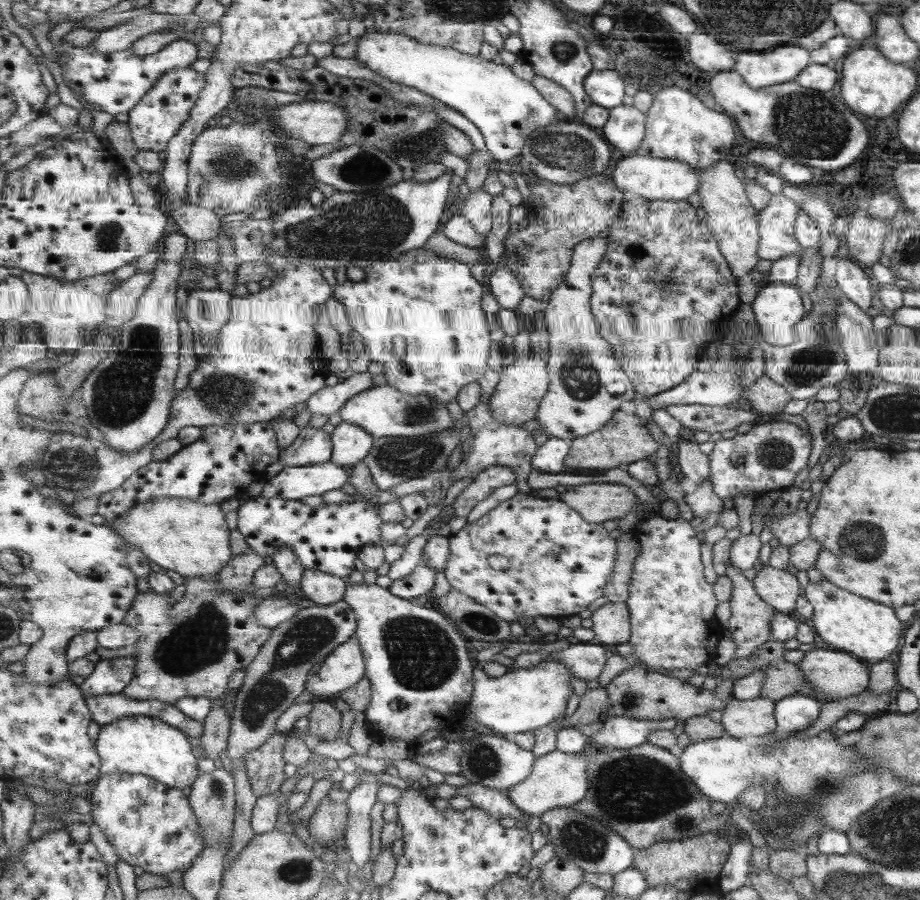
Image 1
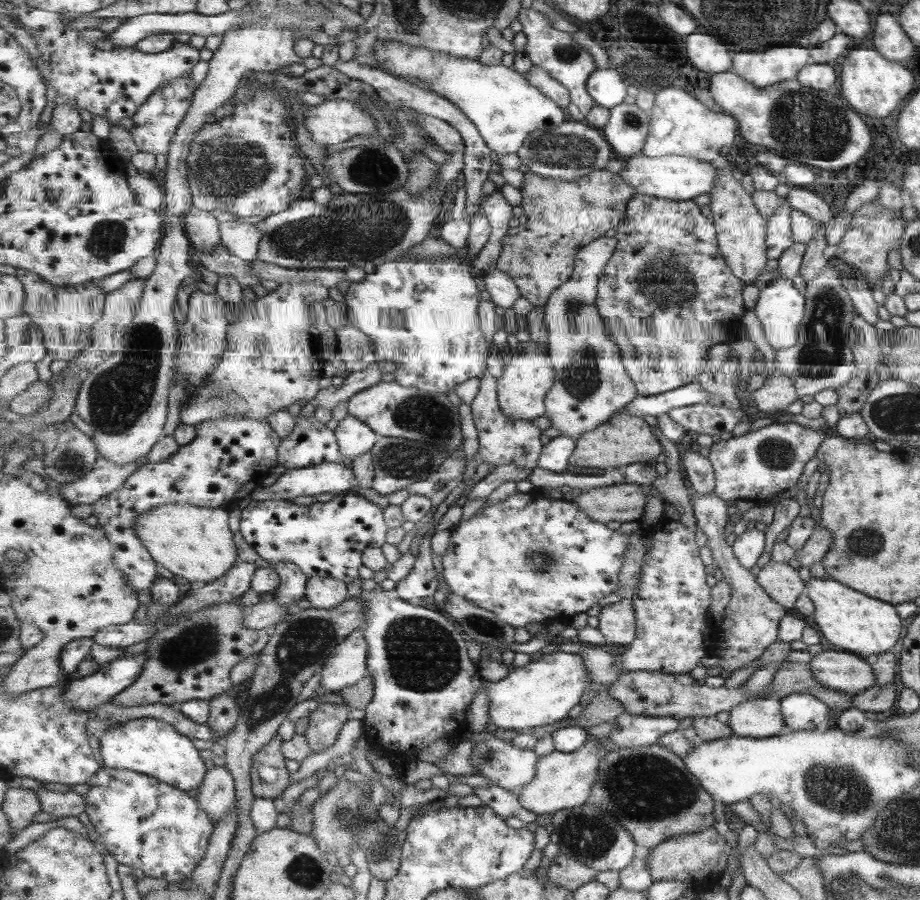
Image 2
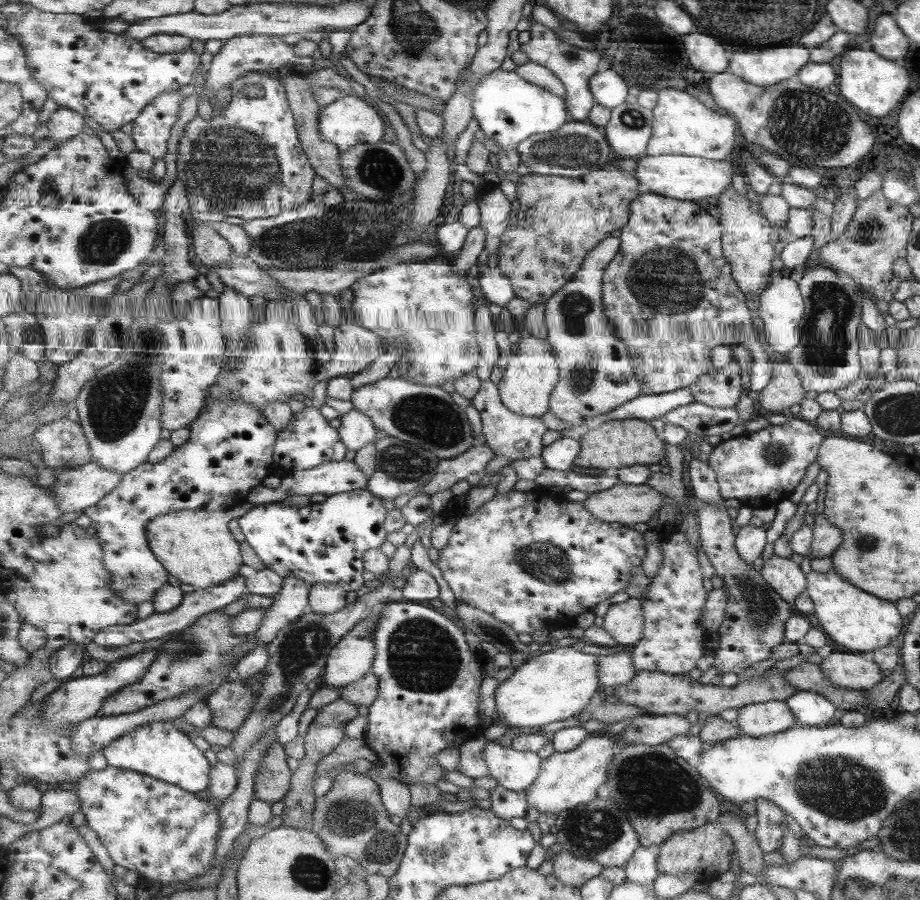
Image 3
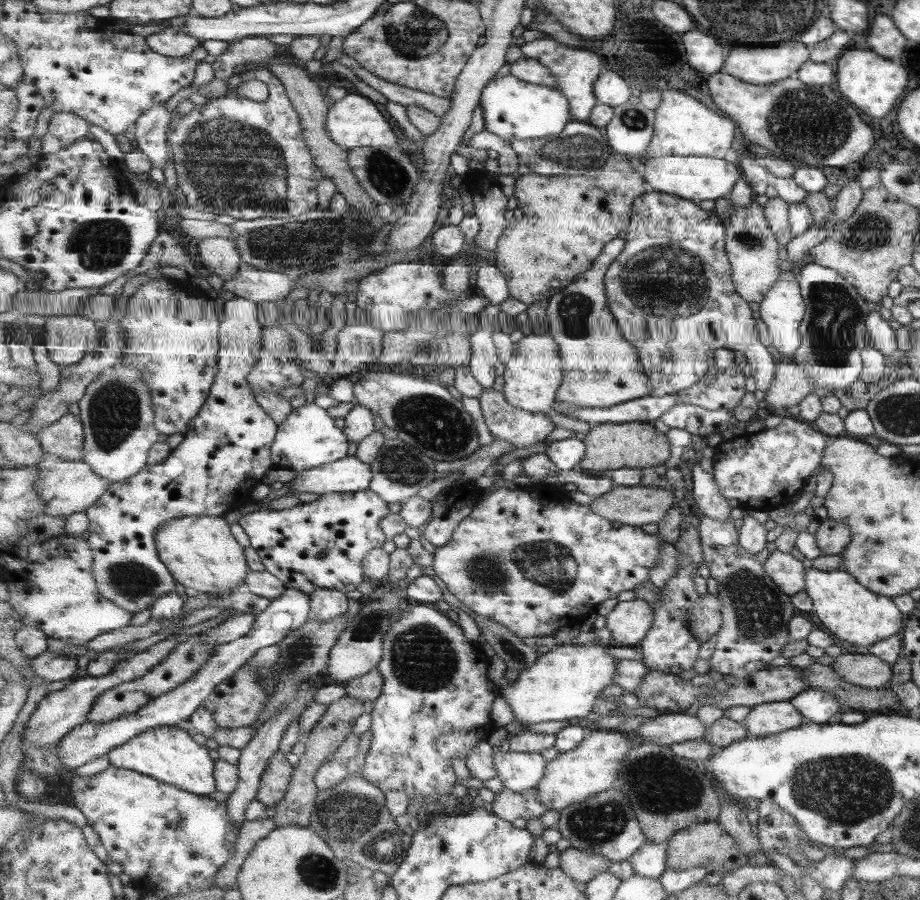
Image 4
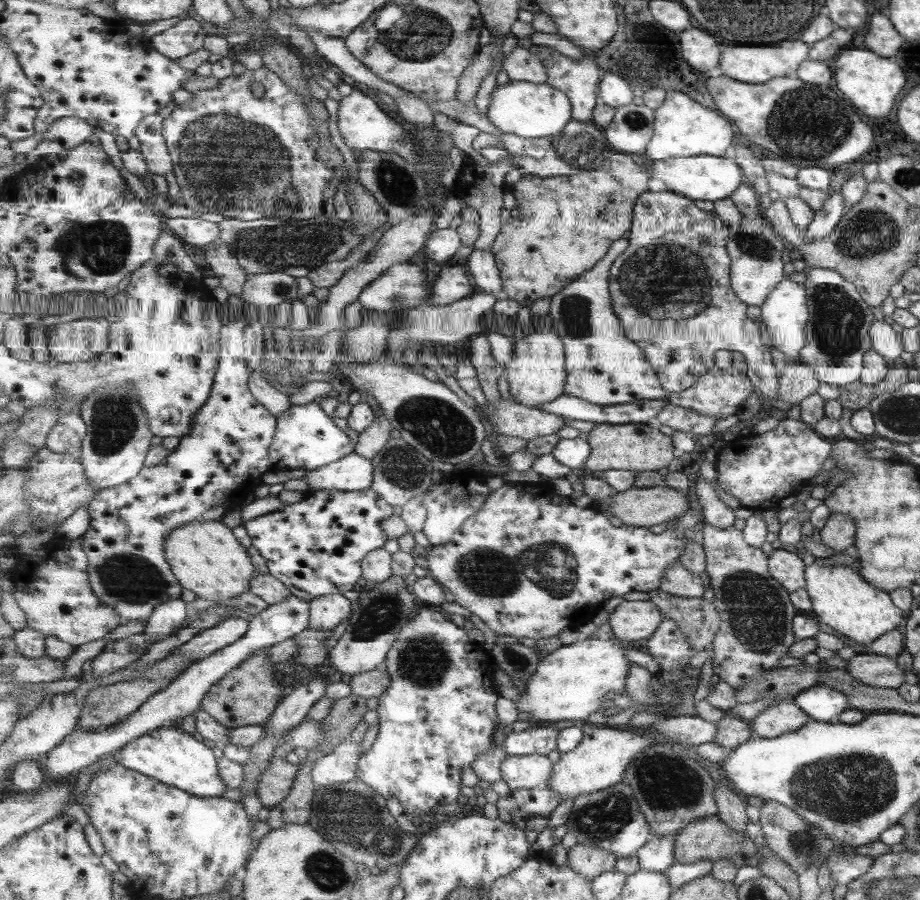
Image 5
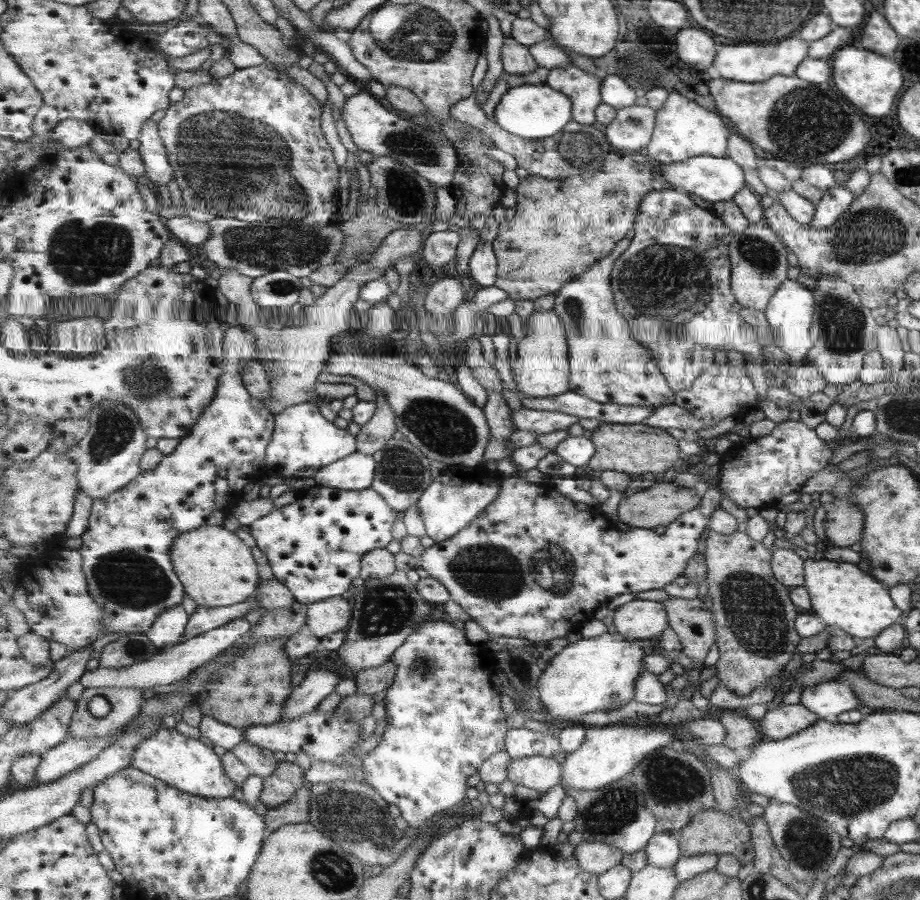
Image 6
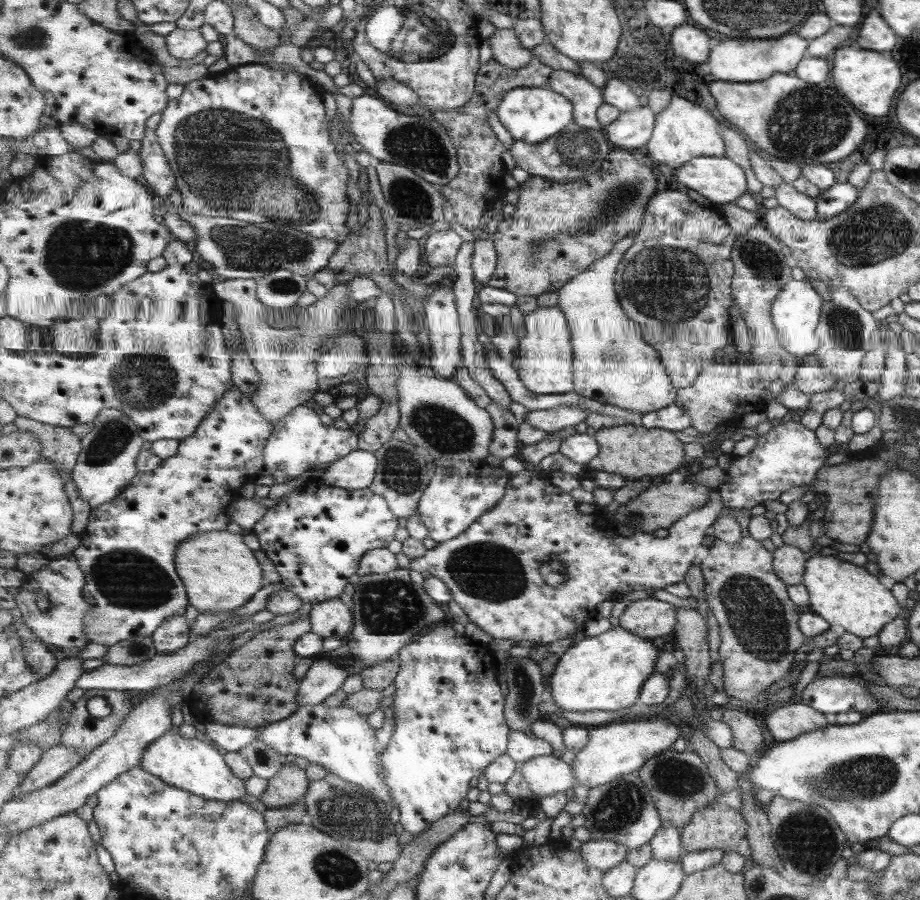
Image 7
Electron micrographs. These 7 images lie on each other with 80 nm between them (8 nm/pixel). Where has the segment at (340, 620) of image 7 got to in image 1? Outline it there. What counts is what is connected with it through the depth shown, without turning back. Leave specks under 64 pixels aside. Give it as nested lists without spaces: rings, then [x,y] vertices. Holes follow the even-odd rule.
[[[306,568],[300,582],[301,593],[315,604],[329,606],[344,600],[347,580],[319,569]]]

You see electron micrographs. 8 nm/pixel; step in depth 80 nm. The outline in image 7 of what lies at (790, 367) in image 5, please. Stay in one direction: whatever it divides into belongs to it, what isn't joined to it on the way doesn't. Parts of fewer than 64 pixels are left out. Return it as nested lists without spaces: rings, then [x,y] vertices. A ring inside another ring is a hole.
[[[811,358],[811,364],[798,362],[792,386],[800,393],[810,395],[821,391],[831,391],[831,387],[836,381],[834,376],[831,376],[827,370],[821,368],[818,362]]]

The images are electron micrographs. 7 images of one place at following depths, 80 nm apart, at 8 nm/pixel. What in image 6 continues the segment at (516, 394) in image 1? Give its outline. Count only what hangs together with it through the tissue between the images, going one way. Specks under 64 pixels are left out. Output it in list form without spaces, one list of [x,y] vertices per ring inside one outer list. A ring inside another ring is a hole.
[[[553,311],[536,312],[523,321],[526,337],[515,347],[518,357],[512,362],[516,389],[527,397],[543,399],[571,391],[570,352],[567,329]]]

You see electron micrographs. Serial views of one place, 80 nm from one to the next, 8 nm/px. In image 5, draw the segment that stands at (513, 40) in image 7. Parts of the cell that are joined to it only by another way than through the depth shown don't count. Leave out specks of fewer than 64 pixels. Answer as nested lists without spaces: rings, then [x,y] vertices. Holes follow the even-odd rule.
[[[515,47],[504,61],[504,70],[510,79],[533,83],[547,83],[548,69],[529,49]]]

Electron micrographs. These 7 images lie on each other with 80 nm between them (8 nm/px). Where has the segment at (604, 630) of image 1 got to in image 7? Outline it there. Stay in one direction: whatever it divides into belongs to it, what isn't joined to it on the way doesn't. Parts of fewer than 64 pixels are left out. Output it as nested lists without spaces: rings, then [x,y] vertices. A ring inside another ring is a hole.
[[[655,596],[630,602],[619,617],[620,626],[647,639],[671,634],[677,624],[677,608]]]

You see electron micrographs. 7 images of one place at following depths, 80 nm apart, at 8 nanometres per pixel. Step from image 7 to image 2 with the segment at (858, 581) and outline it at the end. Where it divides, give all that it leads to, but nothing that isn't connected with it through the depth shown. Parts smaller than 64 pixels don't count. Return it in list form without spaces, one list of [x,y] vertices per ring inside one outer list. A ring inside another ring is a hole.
[[[828,576],[822,579],[809,577],[804,583],[807,598],[814,606],[813,622],[828,647],[865,658],[872,654],[884,654],[901,636],[901,620],[886,601],[855,592]]]

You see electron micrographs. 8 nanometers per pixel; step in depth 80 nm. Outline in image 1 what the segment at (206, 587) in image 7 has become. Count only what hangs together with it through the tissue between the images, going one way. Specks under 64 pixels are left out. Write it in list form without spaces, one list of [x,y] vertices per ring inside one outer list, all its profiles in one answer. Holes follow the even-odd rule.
[[[175,497],[158,498],[147,503],[138,504],[115,522],[105,522],[111,528],[118,530],[126,542],[142,552],[163,569],[171,569],[182,577],[196,576],[206,577],[217,575],[226,567],[226,564],[234,558],[231,551],[230,534],[231,528],[227,526],[225,512],[220,504],[203,504],[191,499]]]

